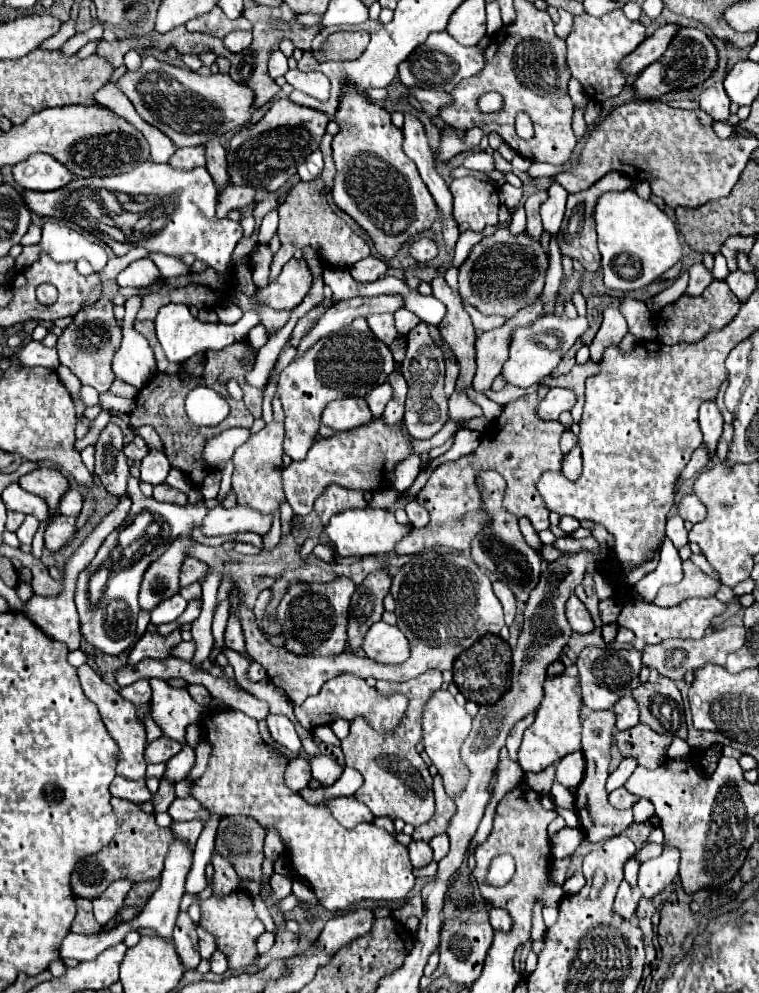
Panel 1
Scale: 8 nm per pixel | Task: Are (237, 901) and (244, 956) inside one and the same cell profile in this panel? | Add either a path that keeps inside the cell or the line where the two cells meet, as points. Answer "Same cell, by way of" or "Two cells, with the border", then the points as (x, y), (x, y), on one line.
Same cell, by way of (240, 928)

